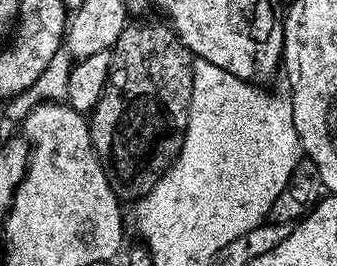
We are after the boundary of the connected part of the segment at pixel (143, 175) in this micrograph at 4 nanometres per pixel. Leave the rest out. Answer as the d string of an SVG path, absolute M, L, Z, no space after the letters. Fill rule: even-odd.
M132 22L128 27L122 30L122 34L118 38L116 45L112 47L112 65L108 71L108 85L104 87L104 92L100 95L100 101L90 113L90 127L92 129L92 141L94 142L94 150L96 157L100 160L100 164L104 167L106 178L110 182L112 189L116 191L117 197L121 201L133 200L139 201L148 195L152 188L163 178L165 172L172 167L177 156L180 155L180 147L184 145L184 131L188 128L188 111L190 110L190 102L192 101L192 87L194 86L194 57L188 51L176 35L175 28L164 24L140 24L144 22Z

